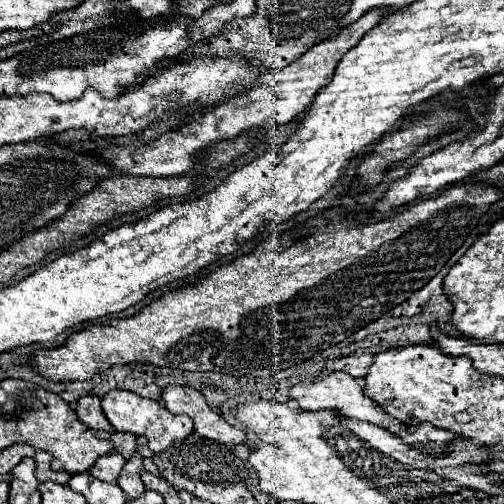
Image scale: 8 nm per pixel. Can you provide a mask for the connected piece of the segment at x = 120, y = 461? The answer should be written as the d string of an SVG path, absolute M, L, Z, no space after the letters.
M110 451L110 453L102 455L102 457L98 457L98 461L92 465L90 473L92 473L96 479L102 479L102 481L106 481L106 483L116 483L118 475L120 475L120 471L122 471L122 467L124 467L124 463L126 463L126 459L124 459L120 453Z

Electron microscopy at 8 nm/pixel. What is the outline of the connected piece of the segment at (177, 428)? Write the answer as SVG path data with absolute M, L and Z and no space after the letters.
M108 391L102 397L102 409L106 419L112 423L116 431L128 431L134 435L144 435L148 439L148 447L154 453L164 451L170 443L184 439L192 433L192 419L188 415L174 415L164 405L154 399L140 397L132 391Z

